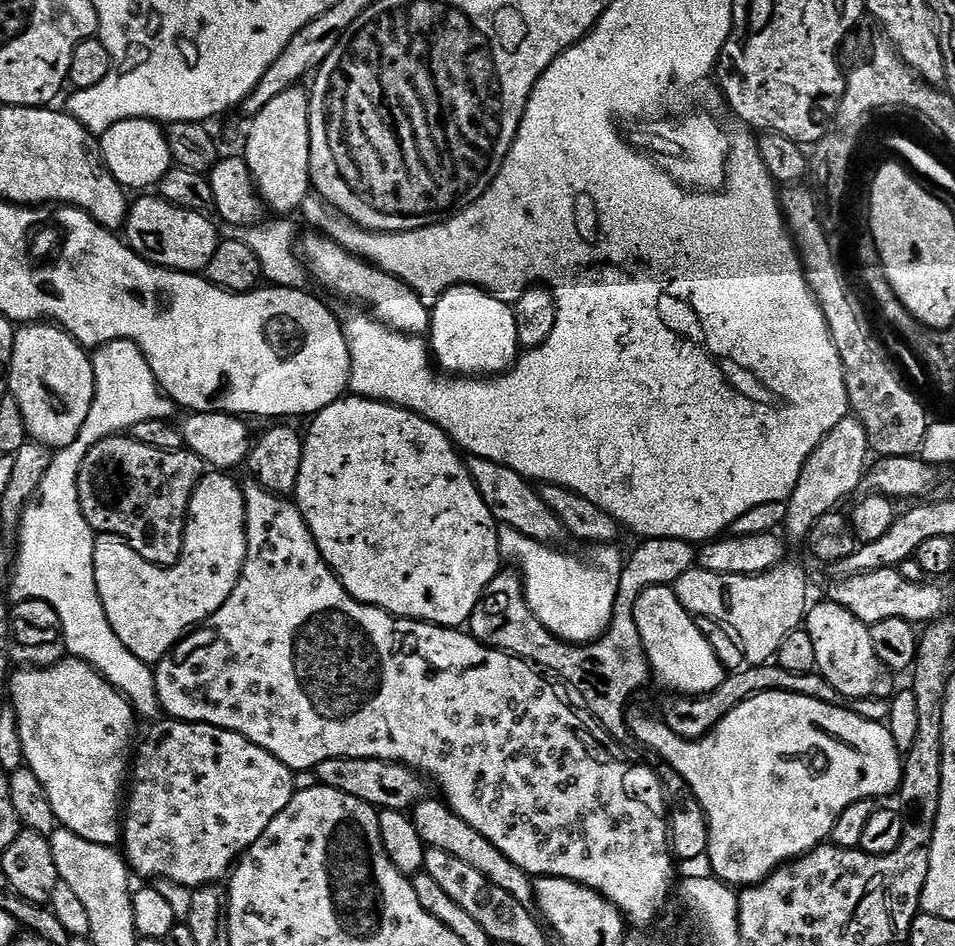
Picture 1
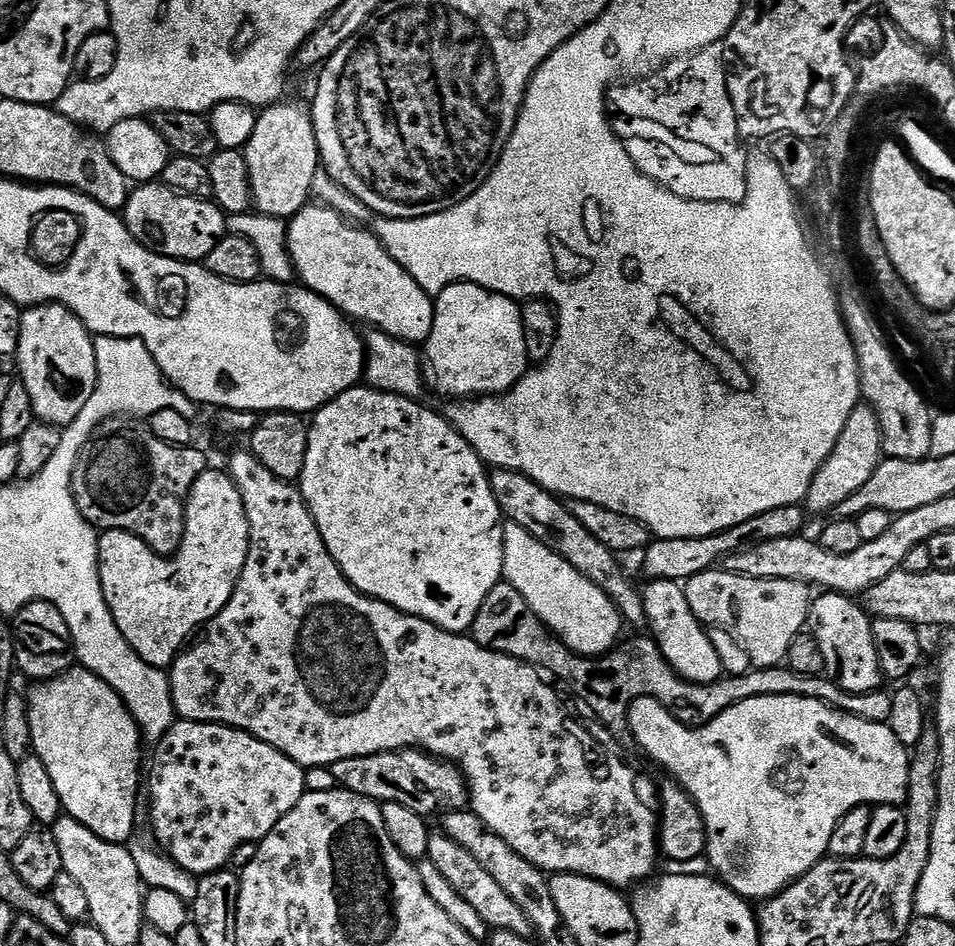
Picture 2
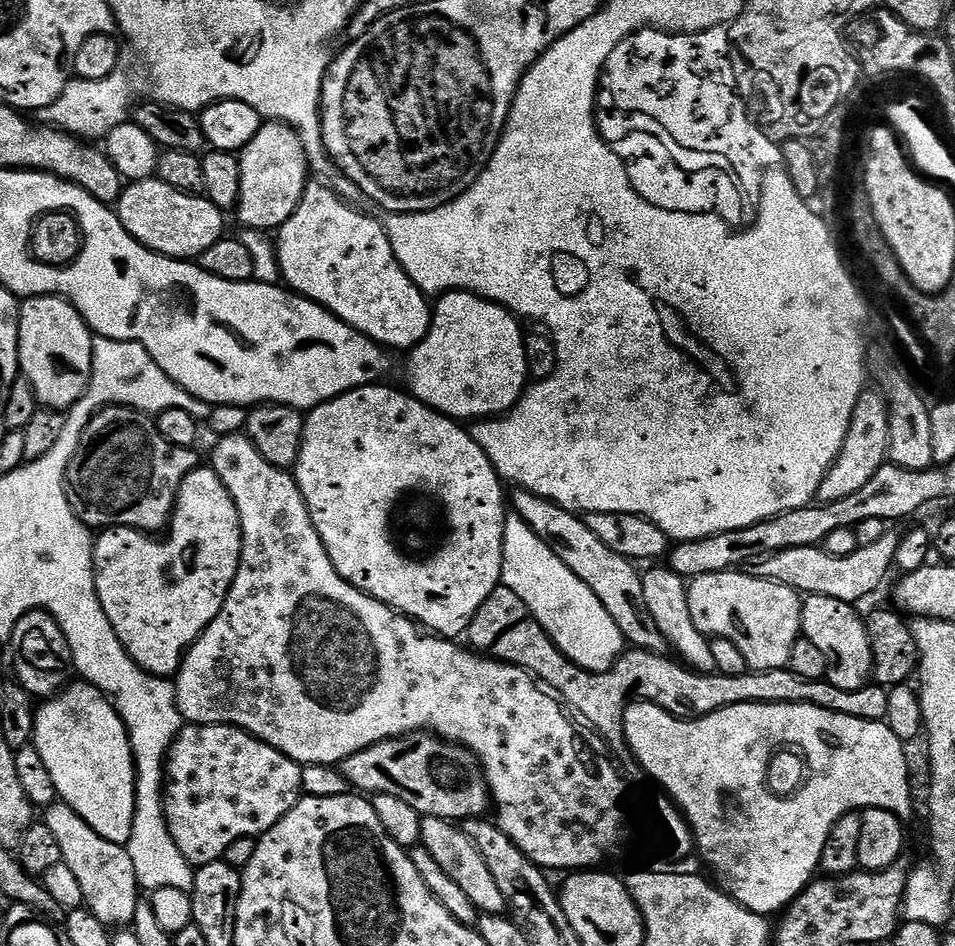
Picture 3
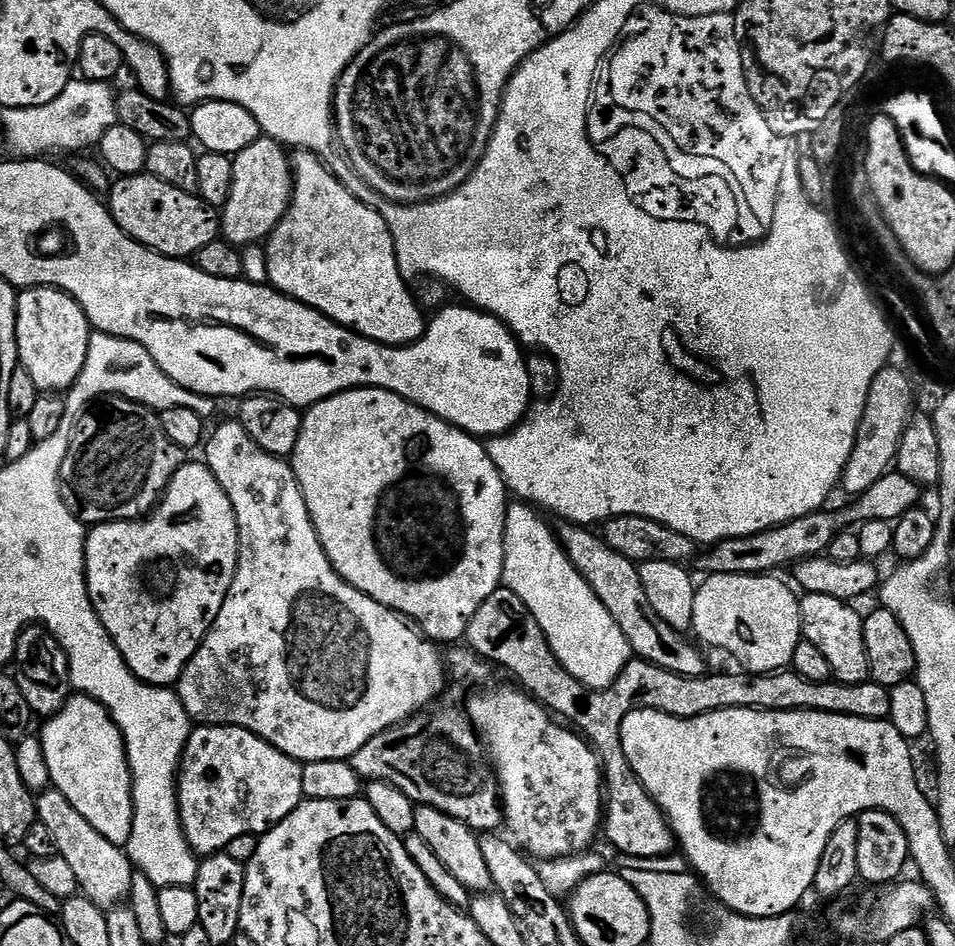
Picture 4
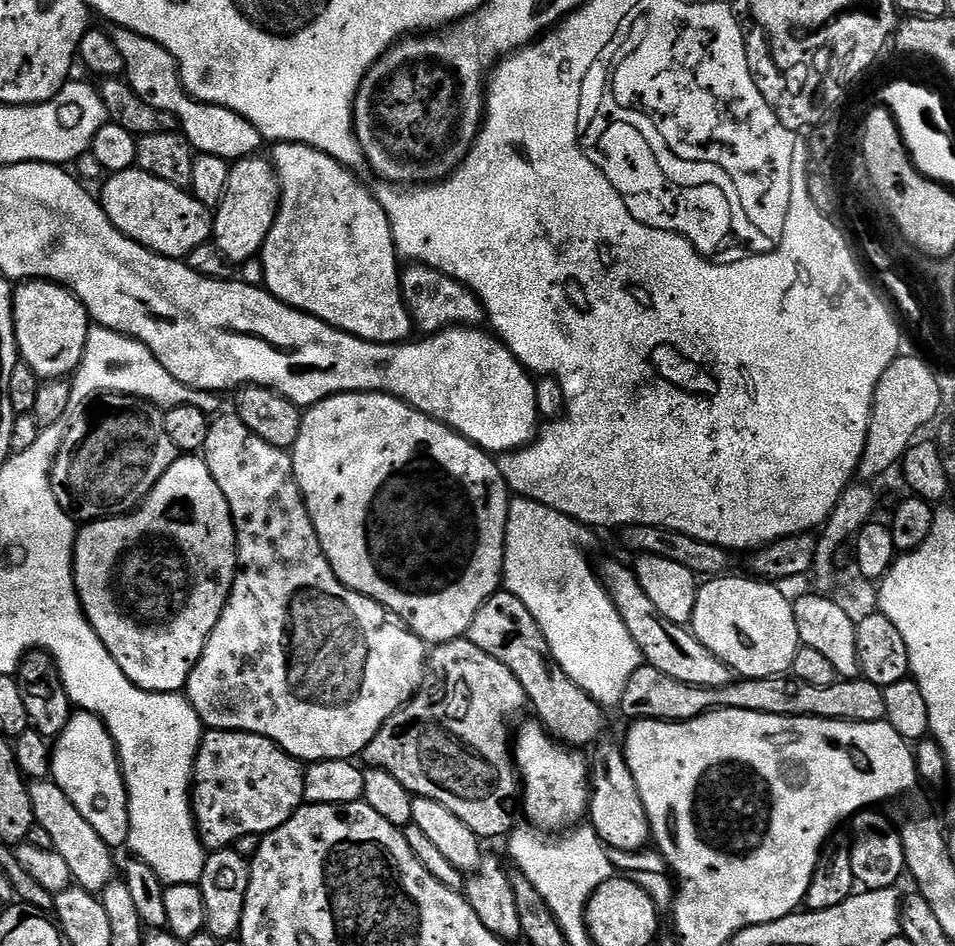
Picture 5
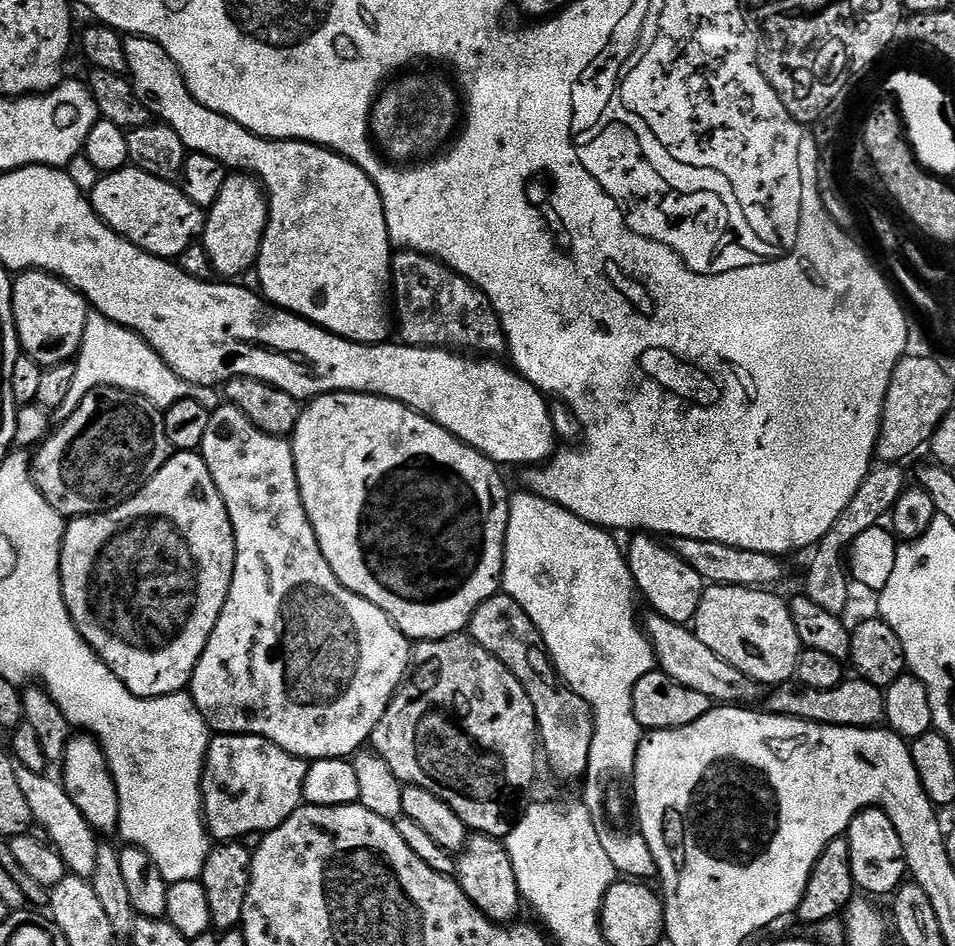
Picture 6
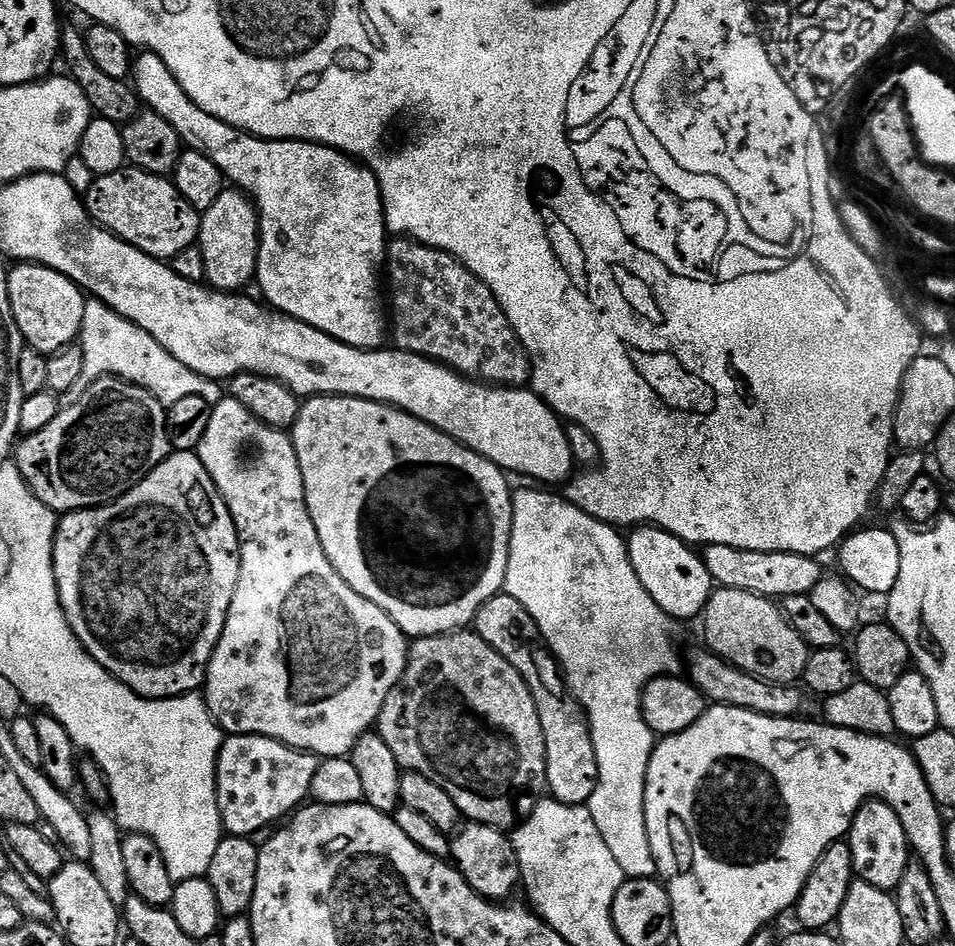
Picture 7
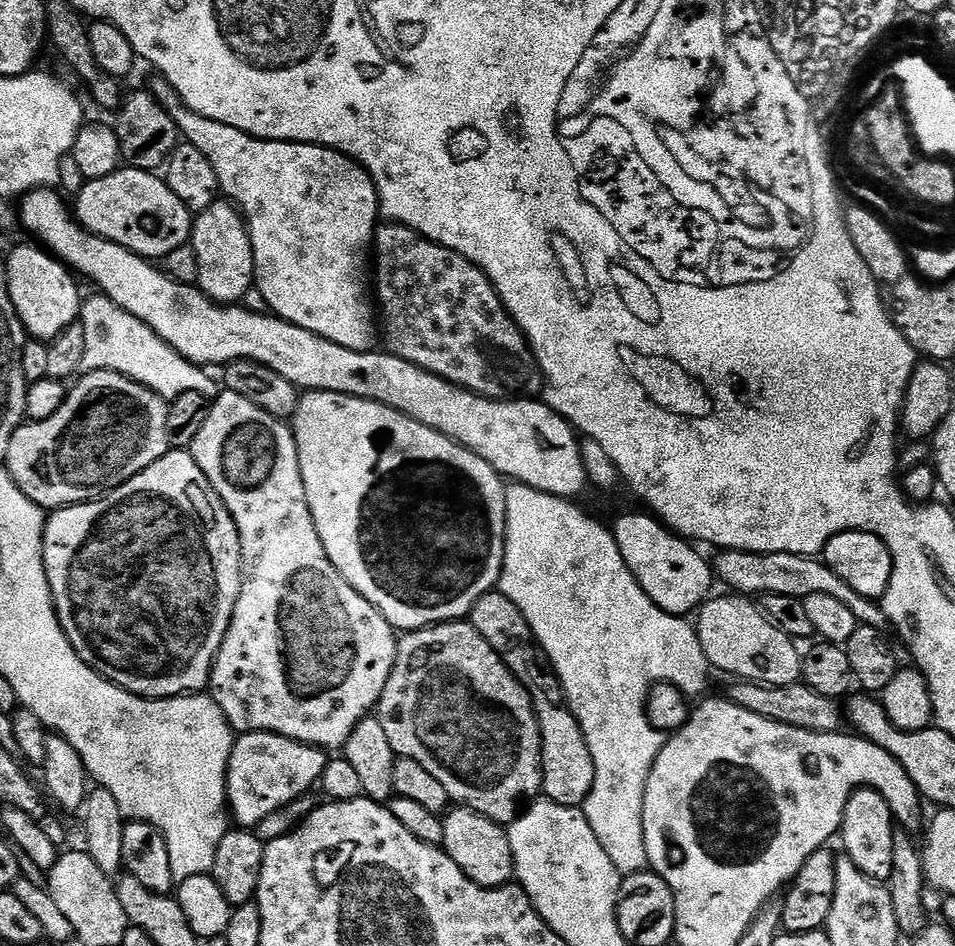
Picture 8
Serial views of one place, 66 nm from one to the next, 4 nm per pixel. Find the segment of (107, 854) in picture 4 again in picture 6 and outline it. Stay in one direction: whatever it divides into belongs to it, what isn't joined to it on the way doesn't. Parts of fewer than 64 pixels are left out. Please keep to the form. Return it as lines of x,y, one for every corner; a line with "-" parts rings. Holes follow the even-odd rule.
17,767
16,773
18,774
18,786
22,789
22,794
26,794
26,802
30,802
33,821
37,825
41,824
48,831
47,839
56,849
56,853
63,858
69,873
85,878
92,877
98,866
98,850
101,841
98,839
96,829
91,828
86,822
82,810
74,806
63,783
59,779
51,780
44,772
35,772
21,767

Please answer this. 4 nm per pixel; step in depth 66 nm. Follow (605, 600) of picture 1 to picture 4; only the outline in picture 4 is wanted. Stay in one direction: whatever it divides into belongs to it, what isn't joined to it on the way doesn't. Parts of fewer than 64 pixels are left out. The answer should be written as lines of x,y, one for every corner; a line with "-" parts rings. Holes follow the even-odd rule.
509,503
506,514
506,526
504,527
504,579
503,587
506,587
534,614
534,622
542,626
542,634
550,642
558,662
576,680
582,681
588,688
599,688
601,690
610,688
622,674
622,670
627,666
628,661
633,659
634,653
630,642
626,642
626,634
618,630
618,622
610,618
610,610
598,602
594,590
578,574
578,570
570,562
570,558
565,554
560,546
557,533
548,529
548,524
532,508
527,508
524,504

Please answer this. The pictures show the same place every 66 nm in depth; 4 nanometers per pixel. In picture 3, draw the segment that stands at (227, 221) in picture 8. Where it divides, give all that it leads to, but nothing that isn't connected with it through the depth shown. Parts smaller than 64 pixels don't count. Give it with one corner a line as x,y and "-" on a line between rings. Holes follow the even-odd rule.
279,122
261,123
258,134
239,153
240,198
236,201
234,215
244,228
262,233
278,230
298,210
302,194
308,189
308,163
310,157
300,141
295,128

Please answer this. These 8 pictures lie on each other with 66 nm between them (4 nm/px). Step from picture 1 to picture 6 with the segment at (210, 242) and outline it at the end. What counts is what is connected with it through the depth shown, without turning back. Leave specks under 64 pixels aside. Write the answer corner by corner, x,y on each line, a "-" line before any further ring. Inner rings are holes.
120,168
117,172
110,172
99,177
100,180
90,188
90,199
92,208
104,223
109,224
119,236
125,236
134,246
151,256
162,256
165,258
179,258
182,250
186,250
191,244
197,243
198,237
204,231
206,219
205,209
199,208
190,198
186,198
183,187
175,183
159,180
142,170
133,168

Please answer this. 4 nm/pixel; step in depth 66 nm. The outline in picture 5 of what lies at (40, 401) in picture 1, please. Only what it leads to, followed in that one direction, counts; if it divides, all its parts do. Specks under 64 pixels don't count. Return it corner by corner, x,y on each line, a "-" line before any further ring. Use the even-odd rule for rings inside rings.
29,280
15,285
12,298
12,318
16,322
16,346
23,363
34,370
41,381
68,378
82,362
86,350
86,338
90,327
90,317
84,304
67,288
53,284
51,280

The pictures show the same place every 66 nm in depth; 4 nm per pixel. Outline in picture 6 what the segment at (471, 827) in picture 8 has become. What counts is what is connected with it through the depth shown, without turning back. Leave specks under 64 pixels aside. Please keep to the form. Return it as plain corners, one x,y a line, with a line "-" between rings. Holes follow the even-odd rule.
472,834
464,851
459,853
454,877
462,886
466,898
478,906
478,910
493,924
509,925
517,919
522,909
522,897
518,890
518,878
514,878
514,862
510,862
507,843
494,836

